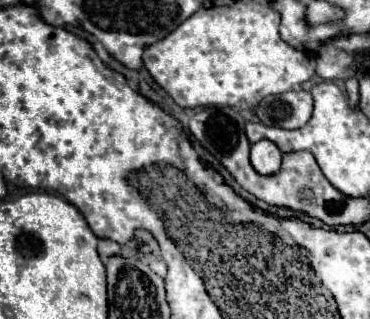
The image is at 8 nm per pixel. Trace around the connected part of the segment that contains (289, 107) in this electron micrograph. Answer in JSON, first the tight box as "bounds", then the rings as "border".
{"bounds":[256,91,312,129],"border":[[[288,91],[268,95],[258,103],[256,117],[260,123],[282,129],[298,129],[308,123],[312,115],[312,95],[308,91]]]}

